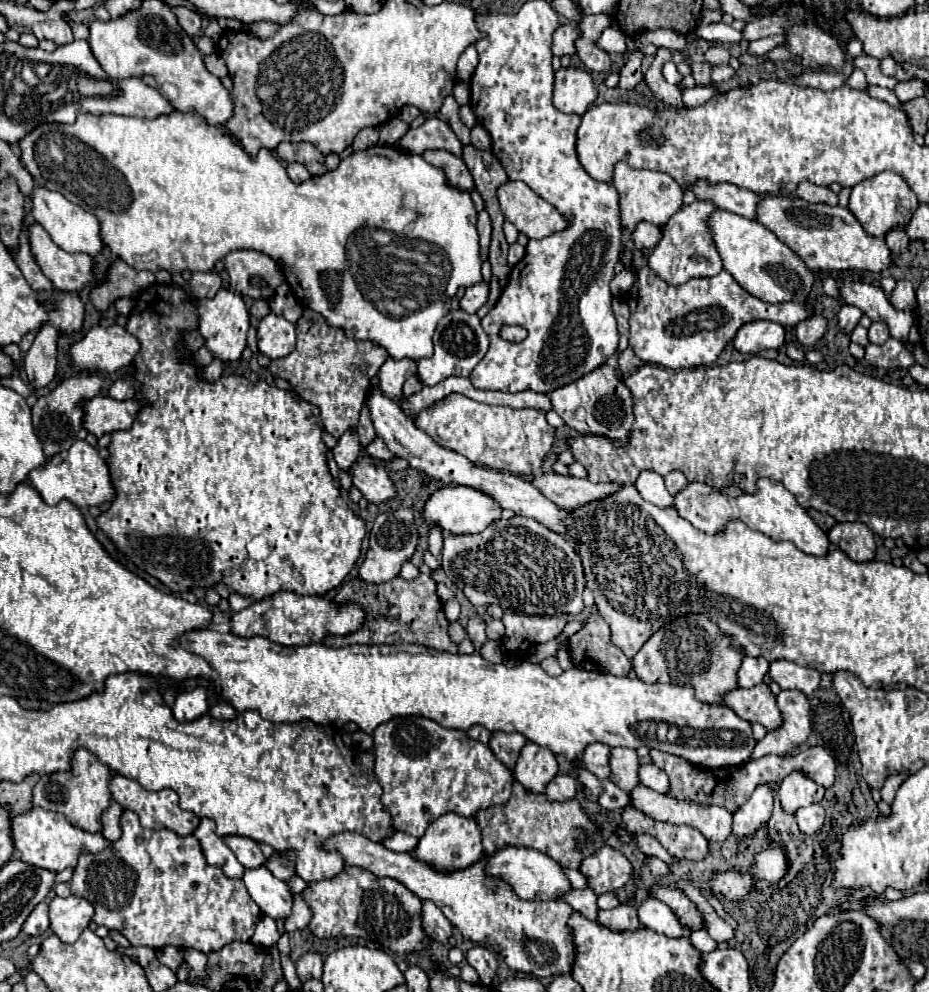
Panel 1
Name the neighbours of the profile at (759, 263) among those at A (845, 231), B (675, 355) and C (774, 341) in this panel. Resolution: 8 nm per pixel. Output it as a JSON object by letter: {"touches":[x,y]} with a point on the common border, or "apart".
{"A":{"touches":[785,244]},"B":{"touches":[755,295]},"C":"apart"}

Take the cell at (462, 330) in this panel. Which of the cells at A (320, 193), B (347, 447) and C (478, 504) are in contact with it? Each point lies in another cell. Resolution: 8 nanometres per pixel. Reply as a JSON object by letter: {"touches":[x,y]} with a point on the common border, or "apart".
{"A":{"touches":[432,337]},"B":"apart","C":"apart"}

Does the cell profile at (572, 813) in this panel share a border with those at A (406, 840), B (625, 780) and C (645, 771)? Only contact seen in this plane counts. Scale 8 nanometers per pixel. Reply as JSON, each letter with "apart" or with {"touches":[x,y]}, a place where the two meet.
{"A":"apart","B":"apart","C":"apart"}

